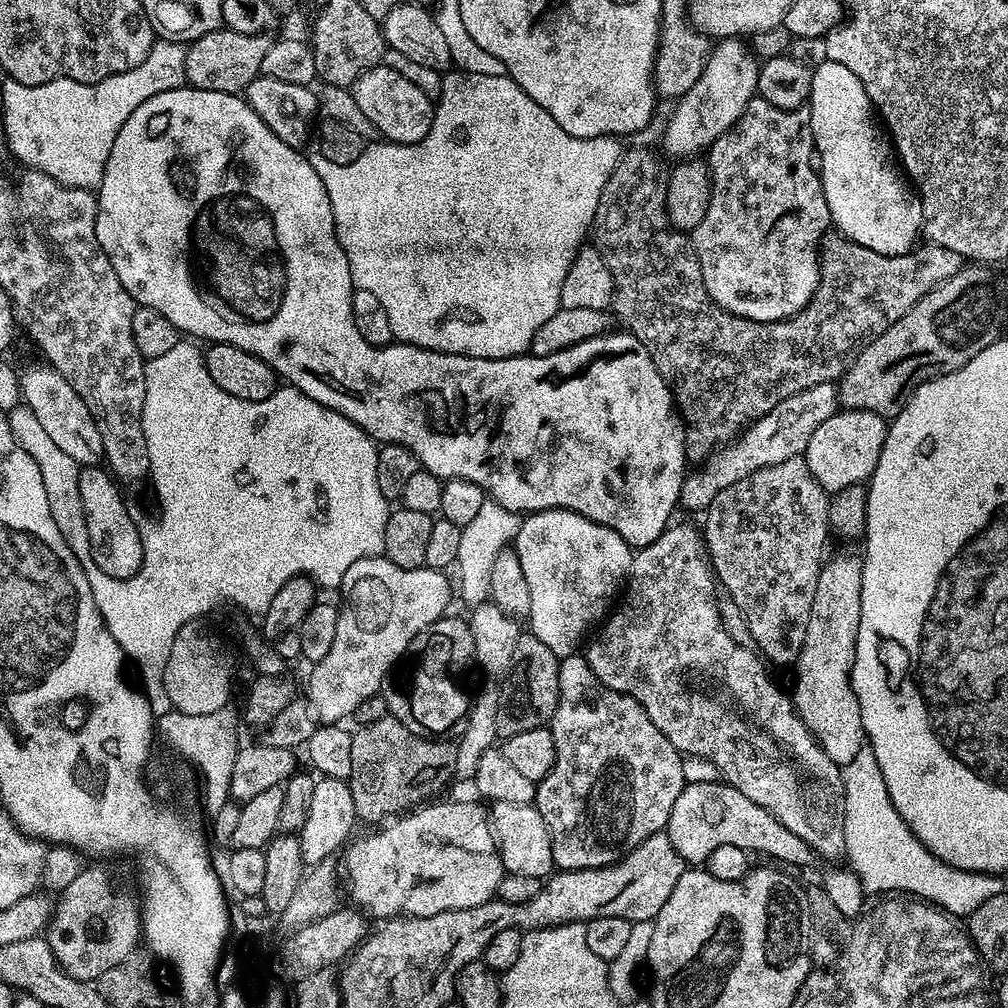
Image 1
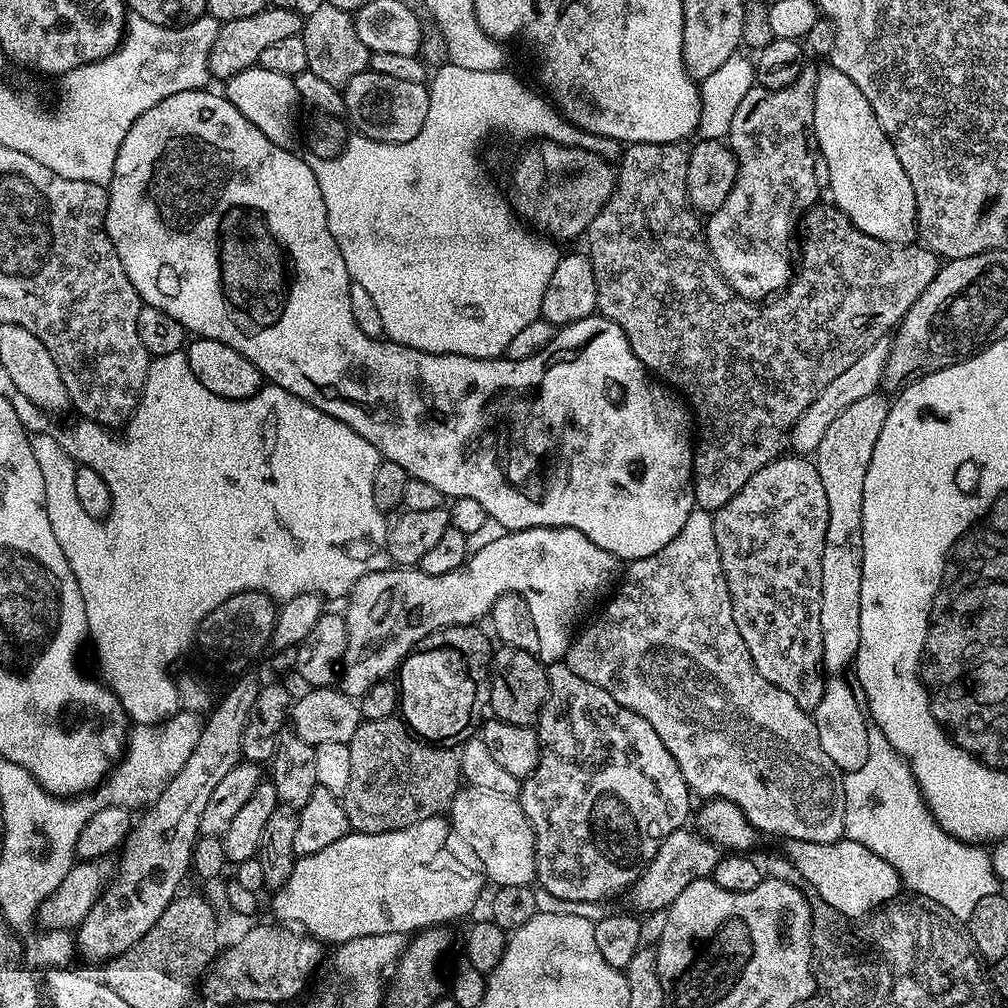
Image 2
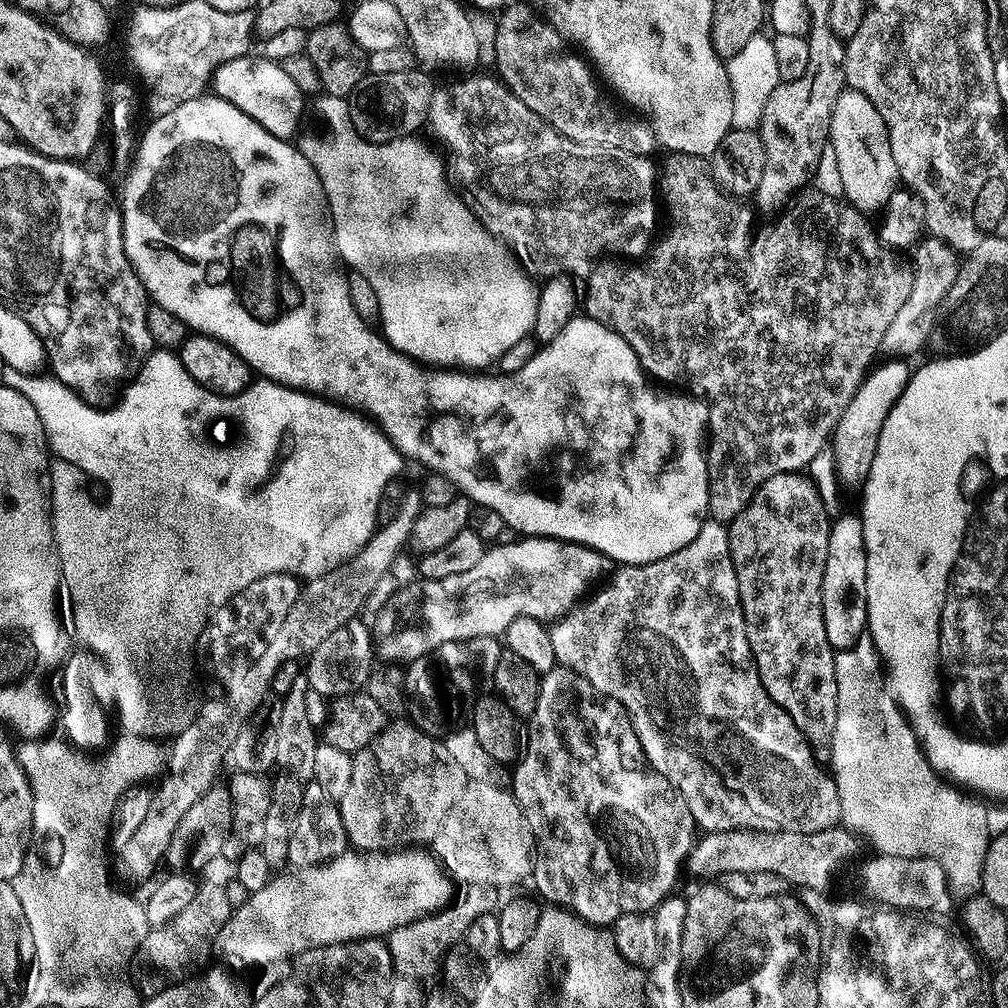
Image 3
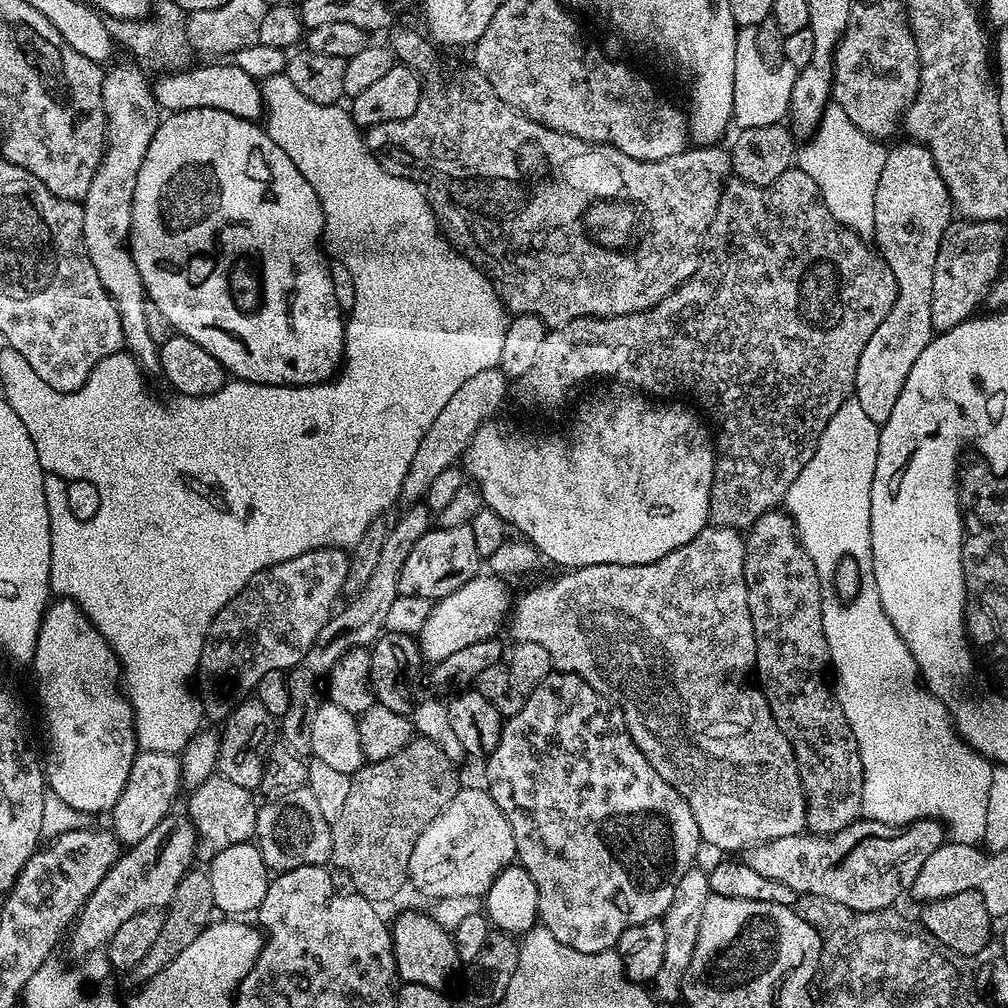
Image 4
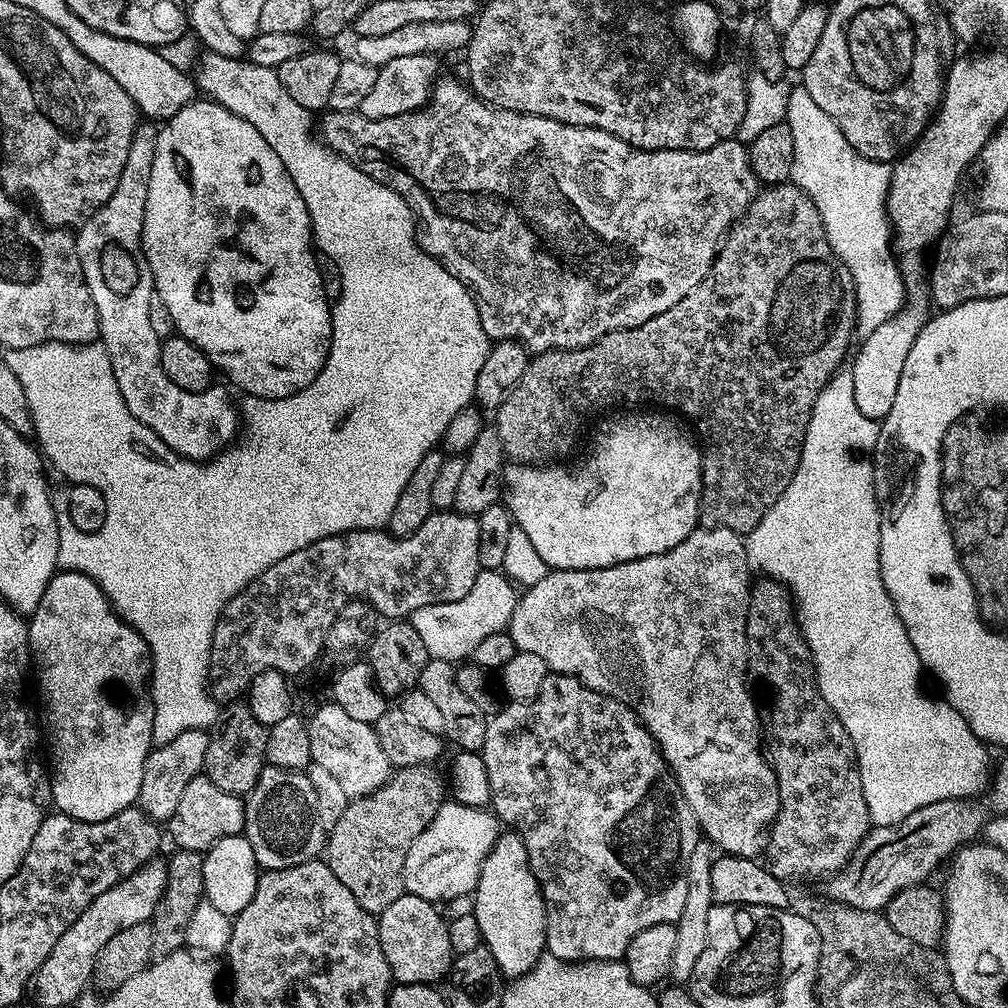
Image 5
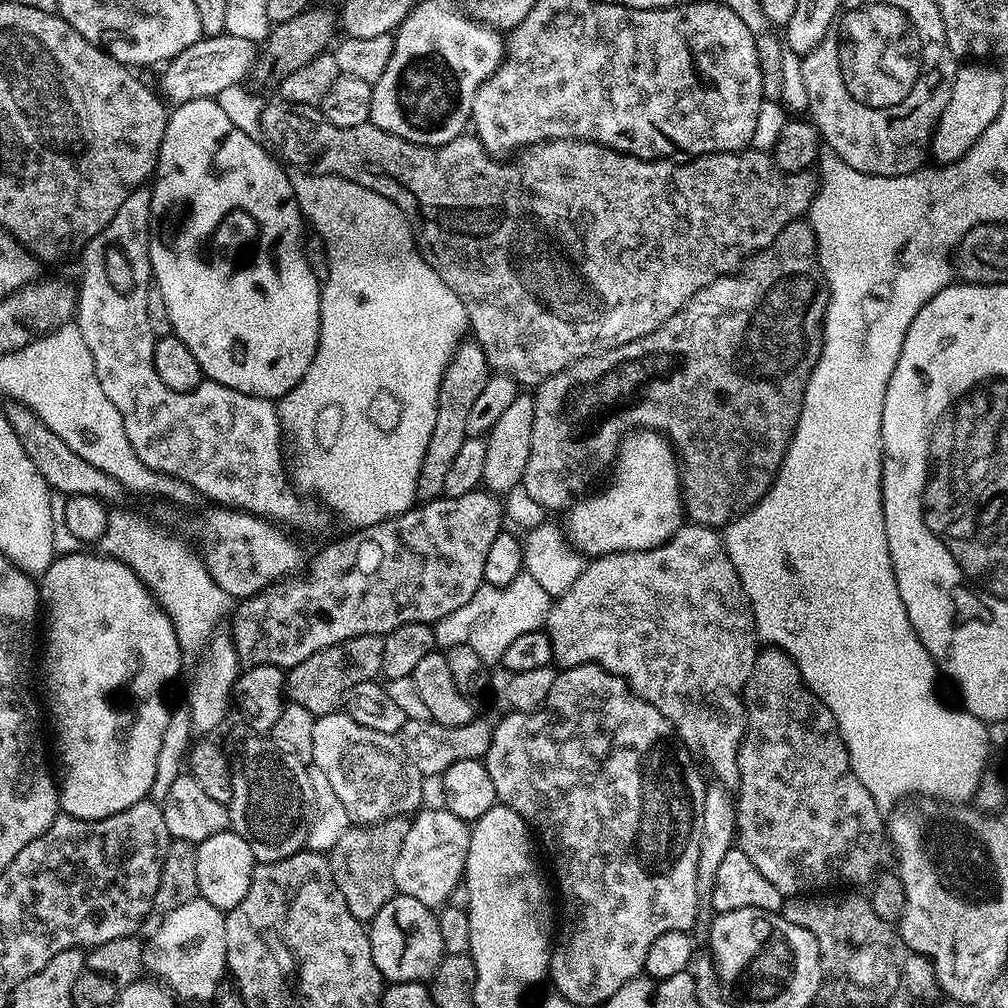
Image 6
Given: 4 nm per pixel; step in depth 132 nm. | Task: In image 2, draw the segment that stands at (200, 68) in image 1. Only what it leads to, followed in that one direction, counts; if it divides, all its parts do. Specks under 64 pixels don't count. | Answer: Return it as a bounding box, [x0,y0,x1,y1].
[208,6,304,82]

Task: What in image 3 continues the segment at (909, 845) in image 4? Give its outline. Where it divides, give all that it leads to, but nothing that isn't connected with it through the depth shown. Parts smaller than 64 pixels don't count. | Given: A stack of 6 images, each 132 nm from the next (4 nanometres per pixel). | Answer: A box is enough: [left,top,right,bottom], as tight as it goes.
[686,826,856,890]

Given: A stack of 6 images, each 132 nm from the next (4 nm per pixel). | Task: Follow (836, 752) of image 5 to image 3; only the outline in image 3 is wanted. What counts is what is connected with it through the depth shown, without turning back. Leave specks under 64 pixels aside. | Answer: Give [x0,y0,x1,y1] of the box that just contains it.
[727,472,836,746]

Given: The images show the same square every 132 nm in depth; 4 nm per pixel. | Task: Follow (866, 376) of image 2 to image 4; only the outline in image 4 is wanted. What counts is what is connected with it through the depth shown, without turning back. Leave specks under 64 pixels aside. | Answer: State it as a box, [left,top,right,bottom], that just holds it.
[932,221,1004,330]

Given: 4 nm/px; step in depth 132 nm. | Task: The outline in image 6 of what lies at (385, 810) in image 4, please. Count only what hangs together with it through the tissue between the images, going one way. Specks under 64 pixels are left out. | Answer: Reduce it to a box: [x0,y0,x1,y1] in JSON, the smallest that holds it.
[330,815,409,922]

